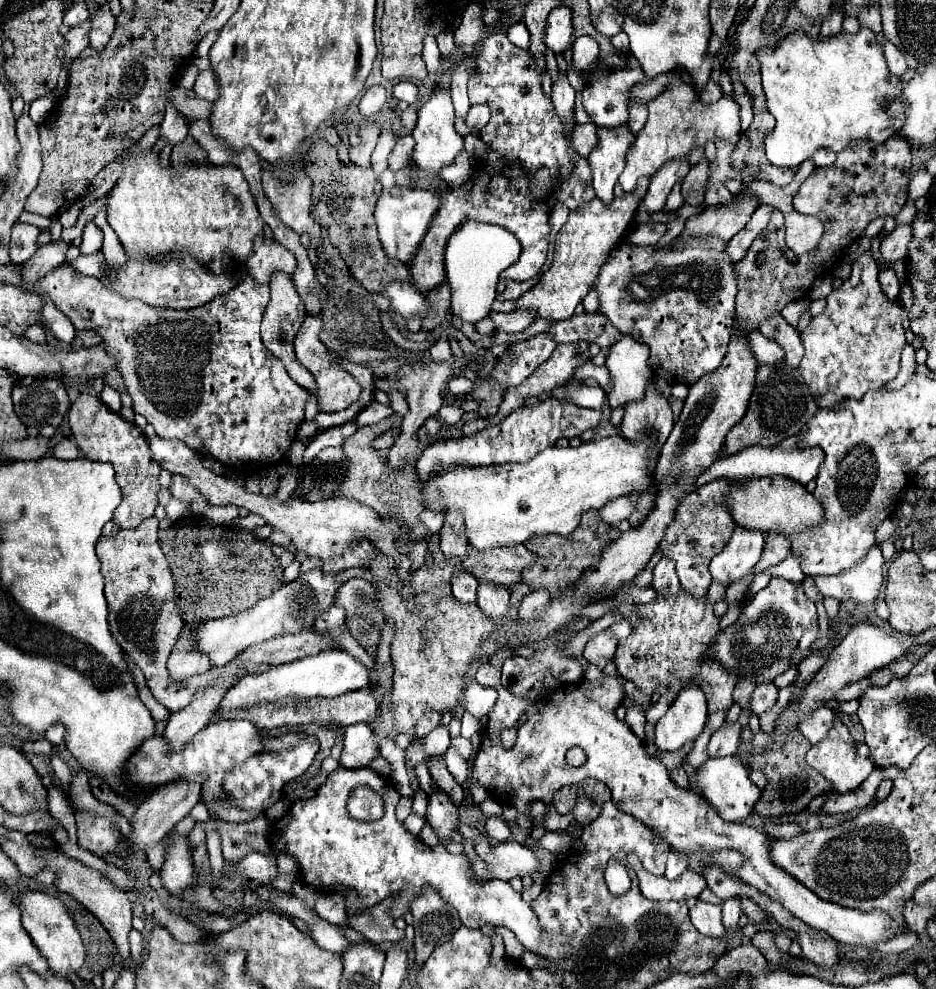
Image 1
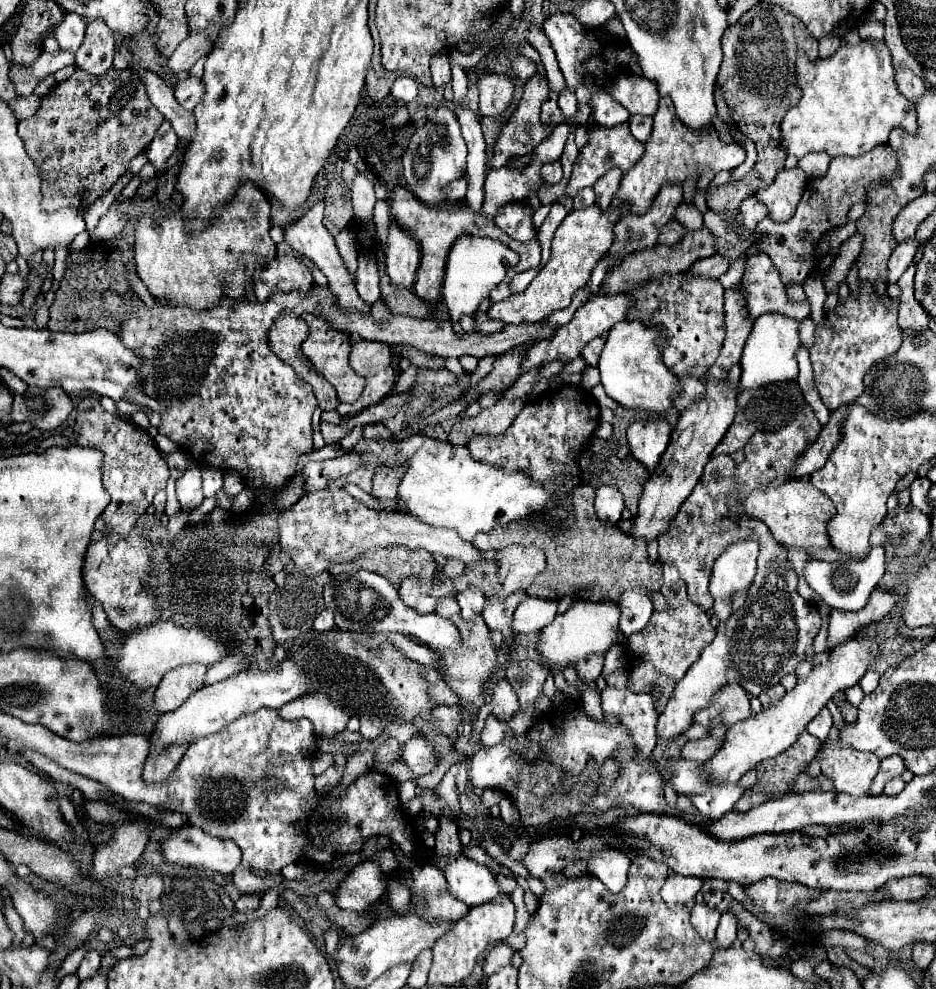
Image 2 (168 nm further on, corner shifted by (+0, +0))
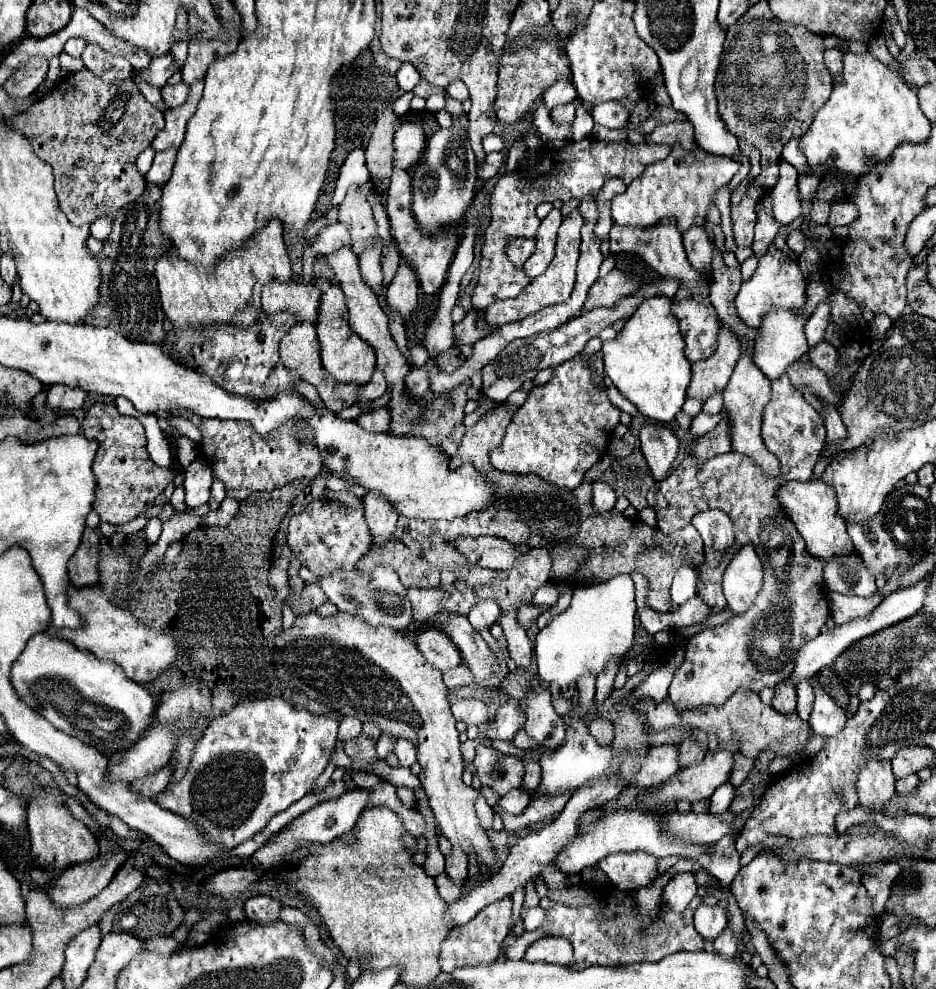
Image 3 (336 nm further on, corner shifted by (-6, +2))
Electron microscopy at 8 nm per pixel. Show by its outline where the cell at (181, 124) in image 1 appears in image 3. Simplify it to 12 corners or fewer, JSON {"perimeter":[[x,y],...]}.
{"perimeter":[[177,149],[155,153],[145,175],[147,185],[165,185],[171,177]]}

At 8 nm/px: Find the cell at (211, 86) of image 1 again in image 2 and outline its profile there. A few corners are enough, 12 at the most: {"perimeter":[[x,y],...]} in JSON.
{"perimeter":[[187,77],[177,83],[175,99],[191,111],[203,97],[201,79]]}

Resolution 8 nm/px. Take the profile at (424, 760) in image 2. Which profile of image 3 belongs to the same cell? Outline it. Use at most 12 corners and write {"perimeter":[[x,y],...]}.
{"perimeter":[[399,739],[395,755],[401,767],[417,763],[415,741]]}

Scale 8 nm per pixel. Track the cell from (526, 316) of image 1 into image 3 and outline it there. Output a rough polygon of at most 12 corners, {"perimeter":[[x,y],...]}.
{"perimeter":[[467,311],[461,323],[453,325],[453,333],[461,343],[471,343],[489,335],[479,329],[479,313]]}

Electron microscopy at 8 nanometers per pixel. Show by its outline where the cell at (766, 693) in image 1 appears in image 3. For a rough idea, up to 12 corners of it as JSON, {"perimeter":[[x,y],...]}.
{"perimeter":[[783,683],[775,689],[773,707],[793,713],[797,705],[795,687]]}

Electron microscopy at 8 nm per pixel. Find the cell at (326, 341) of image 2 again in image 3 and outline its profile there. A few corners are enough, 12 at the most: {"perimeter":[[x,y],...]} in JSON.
{"perimeter":[[327,279],[317,335],[327,373],[365,385],[373,349],[351,329],[345,293]]}

